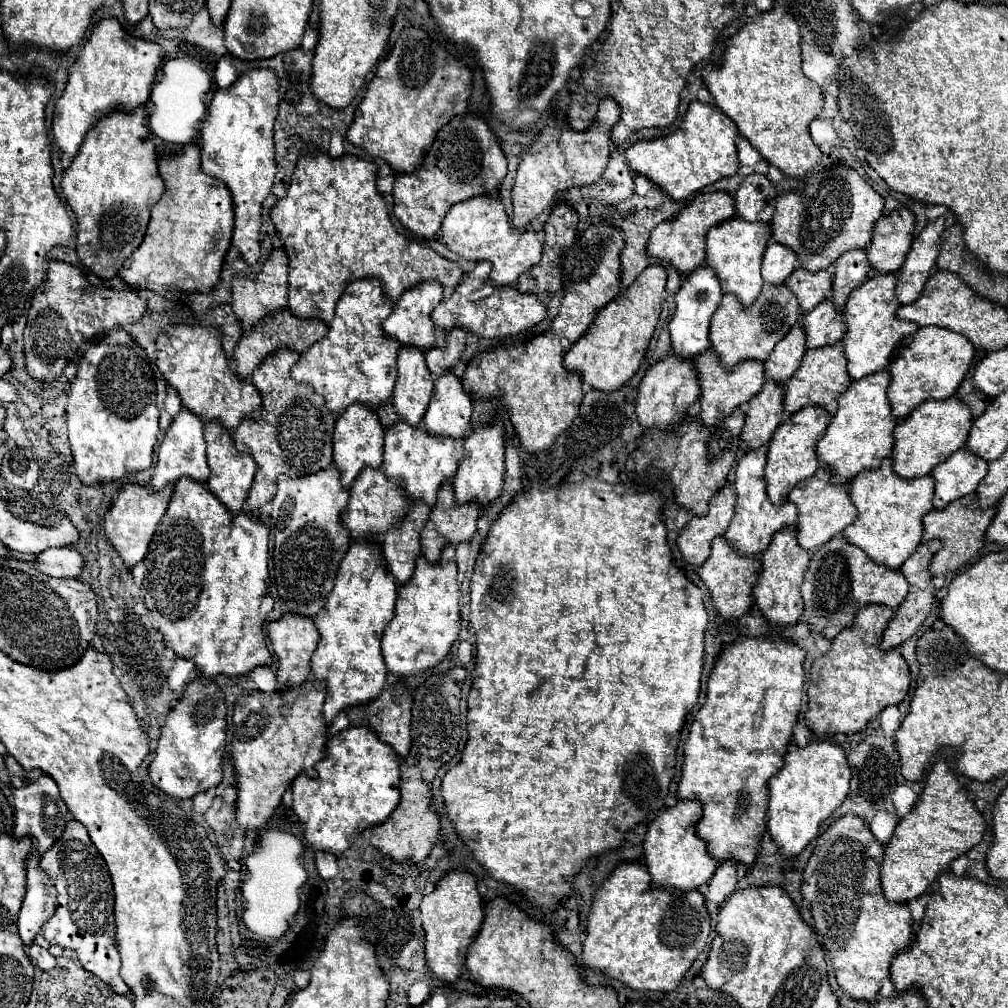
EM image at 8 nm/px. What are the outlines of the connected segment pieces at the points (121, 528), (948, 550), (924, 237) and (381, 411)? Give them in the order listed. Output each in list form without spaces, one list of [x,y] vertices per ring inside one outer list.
[[[124,483],[120,487],[118,497],[114,499],[112,507],[108,509],[108,513],[104,517],[106,519],[104,529],[106,529],[108,541],[114,545],[118,555],[124,559],[126,567],[134,567],[144,559],[144,555],[148,551],[148,543],[150,543],[150,539],[152,539],[152,535],[154,535],[166,507],[168,507],[172,489],[174,487],[168,485],[162,491],[154,491],[148,485],[138,485],[138,483]]]
[[[976,495],[960,497],[954,503],[946,505],[944,509],[932,509],[930,513],[926,513],[924,515],[924,537],[922,537],[922,541],[930,541],[930,539],[942,541],[942,549],[934,555],[932,565],[930,565],[932,575],[954,571],[954,569],[962,567],[964,563],[968,563],[970,559],[974,559],[984,545],[984,533],[986,533],[990,521],[994,519],[994,515],[996,515],[996,507],[982,509],[978,505]]]
[[[938,217],[936,221],[928,221],[928,225],[914,239],[904,259],[904,265],[898,271],[896,295],[902,305],[908,305],[916,297],[920,297],[928,277],[936,269],[942,231],[944,231],[944,217]]]
[[[388,401],[388,403],[382,403],[380,407],[376,407],[376,413],[378,413],[380,423],[382,423],[384,427],[390,427],[392,423],[398,421],[398,413],[394,411],[394,407],[392,407],[390,401]]]

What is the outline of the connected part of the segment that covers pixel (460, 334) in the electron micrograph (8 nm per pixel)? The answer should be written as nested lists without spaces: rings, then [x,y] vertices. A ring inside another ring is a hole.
[[[454,327],[452,331],[448,331],[444,345],[430,347],[426,351],[426,363],[428,363],[428,369],[434,377],[456,367],[462,351],[464,351],[464,345],[466,345],[464,337],[466,337],[466,331],[460,327]]]

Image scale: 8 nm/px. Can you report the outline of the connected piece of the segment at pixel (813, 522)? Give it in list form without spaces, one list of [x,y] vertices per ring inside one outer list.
[[[818,467],[814,477],[802,479],[792,489],[788,499],[798,507],[798,543],[806,551],[814,551],[822,547],[826,541],[840,535],[844,527],[848,527],[856,519],[858,511],[850,501],[848,491],[850,491],[850,483],[832,483],[832,475],[826,467]]]

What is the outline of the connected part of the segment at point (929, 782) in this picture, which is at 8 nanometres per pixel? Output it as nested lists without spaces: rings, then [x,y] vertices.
[[[938,757],[926,777],[924,791],[908,815],[904,815],[892,839],[886,843],[880,869],[884,897],[892,903],[908,903],[926,893],[938,873],[950,865],[960,853],[970,851],[984,835],[984,819],[968,799],[968,791],[960,785],[948,763]]]

